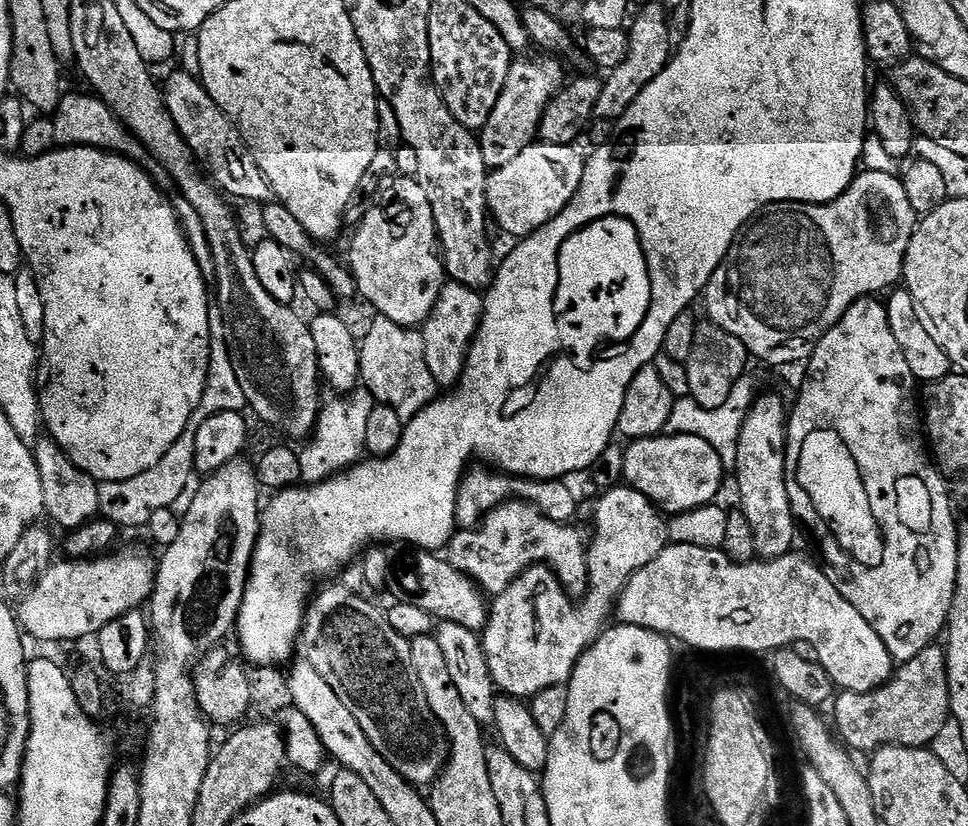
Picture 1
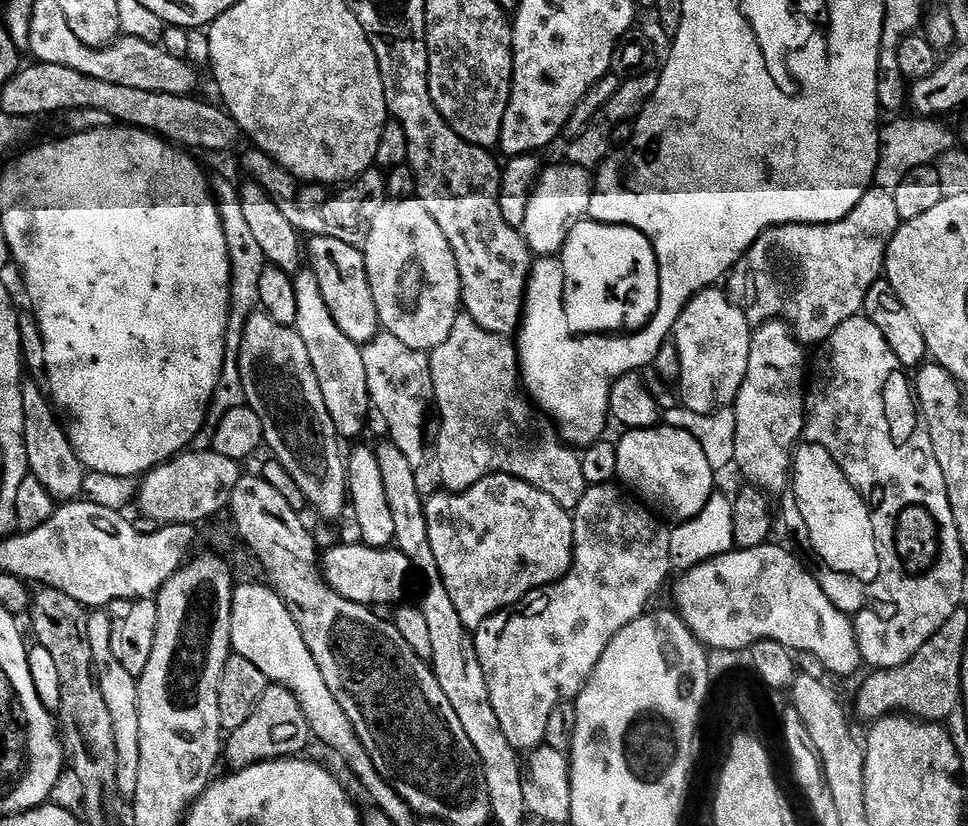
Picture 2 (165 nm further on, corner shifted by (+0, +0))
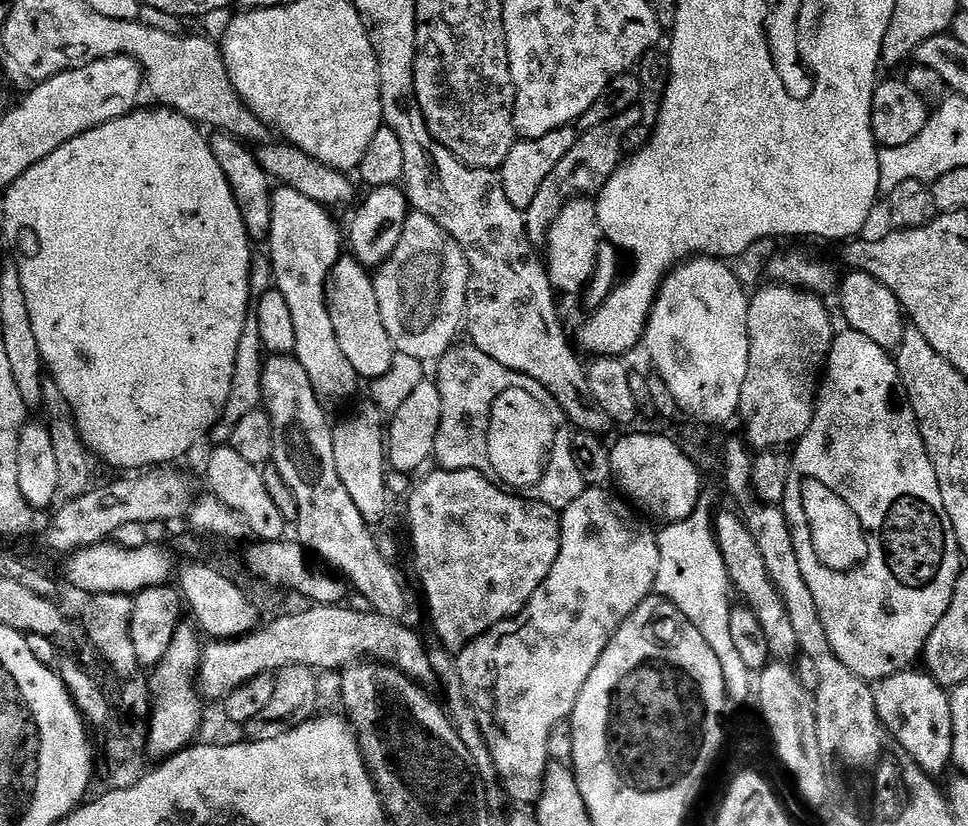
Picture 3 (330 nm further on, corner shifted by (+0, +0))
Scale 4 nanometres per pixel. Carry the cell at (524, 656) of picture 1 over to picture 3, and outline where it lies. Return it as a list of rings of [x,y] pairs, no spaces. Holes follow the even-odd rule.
[[[600,486],[585,487],[582,495],[574,502],[570,502],[568,508],[563,509],[560,518],[560,553],[554,562],[554,570],[550,570],[546,582],[542,582],[542,586],[538,586],[538,590],[534,590],[527,606],[512,619],[503,620],[501,624],[495,624],[489,632],[483,632],[477,640],[470,641],[458,653],[458,671],[461,680],[469,689],[477,688],[484,695],[484,708],[477,707],[475,713],[476,719],[480,722],[480,731],[483,732],[484,739],[488,741],[488,751],[492,754],[495,771],[498,776],[500,772],[501,778],[504,779],[504,784],[508,787],[509,798],[517,800],[520,803],[517,805],[520,806],[535,805],[536,799],[542,794],[544,774],[550,763],[548,759],[550,730],[554,730],[554,726],[565,723],[571,717],[574,706],[578,702],[578,694],[582,694],[582,686],[586,686],[594,666],[598,666],[598,658],[602,658],[606,646],[612,641],[612,635],[620,629],[620,624],[643,600],[647,600],[653,595],[656,587],[658,542],[656,541],[655,529],[652,530],[621,495],[617,493],[611,495],[604,491],[608,490]]]

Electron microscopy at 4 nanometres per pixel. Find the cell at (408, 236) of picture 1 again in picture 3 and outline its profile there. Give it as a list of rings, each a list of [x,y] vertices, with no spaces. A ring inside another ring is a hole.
[[[413,211],[402,230],[402,238],[398,238],[398,246],[394,246],[394,254],[390,254],[388,261],[380,265],[374,279],[378,310],[382,314],[386,334],[390,334],[392,339],[392,347],[399,355],[418,358],[421,362],[436,362],[457,343],[456,335],[459,332],[461,335],[468,311],[470,273],[464,249],[454,242],[454,238],[450,238],[450,234],[446,234],[446,230],[442,230],[442,226],[438,226],[438,222]]]

